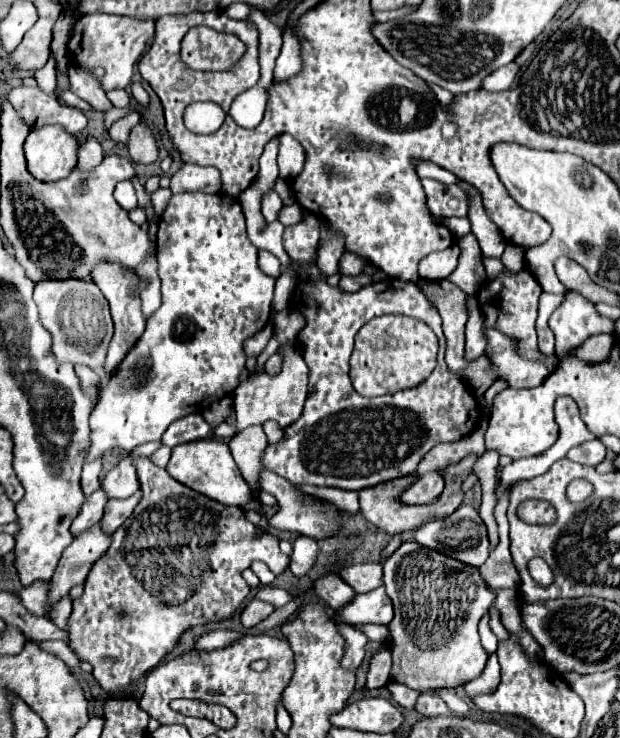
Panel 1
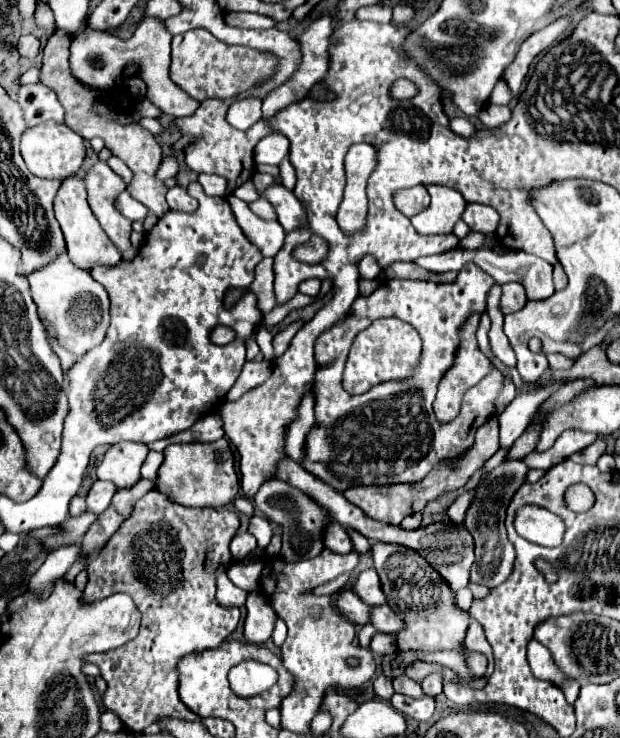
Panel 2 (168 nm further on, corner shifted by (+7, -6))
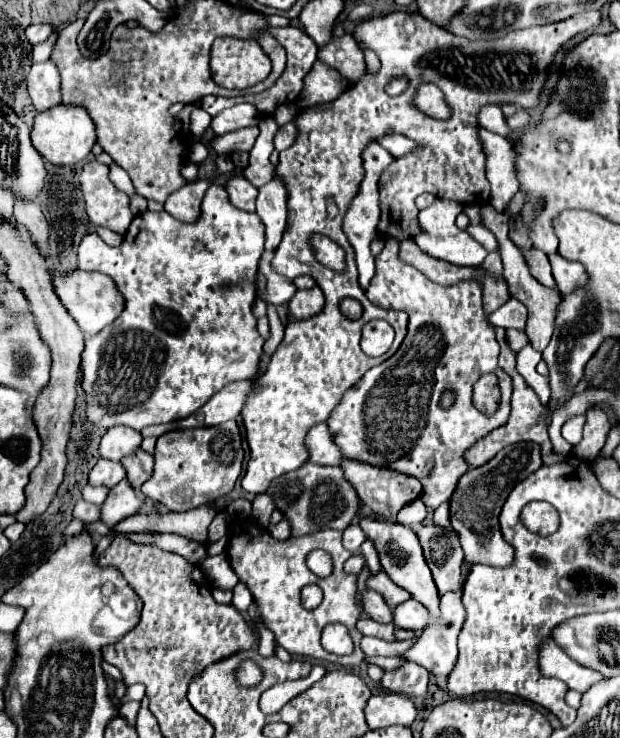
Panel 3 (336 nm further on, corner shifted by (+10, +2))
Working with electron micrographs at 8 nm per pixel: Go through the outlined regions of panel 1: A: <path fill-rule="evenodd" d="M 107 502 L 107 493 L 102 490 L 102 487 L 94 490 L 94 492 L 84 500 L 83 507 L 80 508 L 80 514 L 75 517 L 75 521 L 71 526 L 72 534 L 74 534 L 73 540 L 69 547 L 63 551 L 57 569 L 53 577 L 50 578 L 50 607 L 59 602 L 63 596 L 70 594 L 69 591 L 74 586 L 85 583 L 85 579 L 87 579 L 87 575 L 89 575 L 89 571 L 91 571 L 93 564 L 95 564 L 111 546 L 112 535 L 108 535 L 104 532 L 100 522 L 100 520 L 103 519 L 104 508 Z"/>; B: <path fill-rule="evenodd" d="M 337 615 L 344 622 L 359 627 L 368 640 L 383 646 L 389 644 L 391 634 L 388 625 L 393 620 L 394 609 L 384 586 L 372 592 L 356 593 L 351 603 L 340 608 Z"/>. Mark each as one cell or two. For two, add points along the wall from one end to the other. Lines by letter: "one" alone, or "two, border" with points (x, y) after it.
A: two, border (99, 520), (87, 528), (74, 536)
B: two, border (387, 625), (365, 623), (357, 626)

